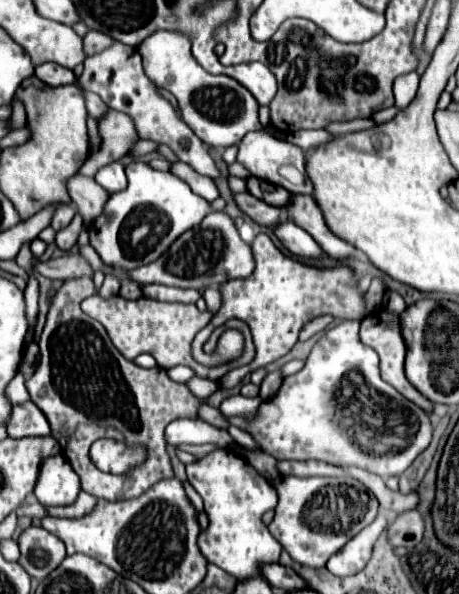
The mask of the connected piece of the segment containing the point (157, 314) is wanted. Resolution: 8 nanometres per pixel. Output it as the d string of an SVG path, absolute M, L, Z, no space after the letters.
M91 296L81 303L81 309L87 316L99 320L109 338L113 340L115 348L127 358L133 360L135 356L149 352L157 364L165 370L173 368L175 364L185 364L195 370L199 378L209 378L209 380L219 380L223 374L235 368L233 360L227 364L219 366L203 366L191 356L191 342L195 334L211 320L211 310L201 312L195 304L177 304L177 302L159 302L151 298L137 298L137 300L125 300L121 296L113 298L101 298L101 296Z

